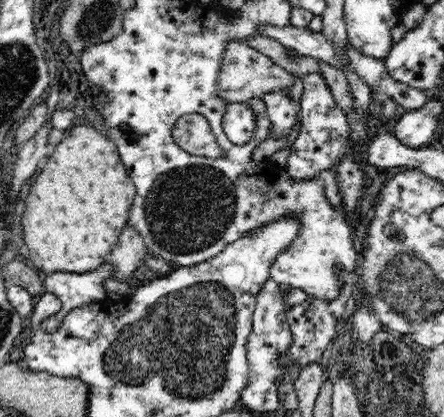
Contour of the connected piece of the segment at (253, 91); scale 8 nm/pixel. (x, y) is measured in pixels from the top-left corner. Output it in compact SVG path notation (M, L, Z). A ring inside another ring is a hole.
M229 41L225 47L225 56L221 59L221 71L217 77L217 96L227 103L260 103L263 95L271 91L283 91L293 87L295 75L283 69L271 58L262 55L256 49L239 41Z

